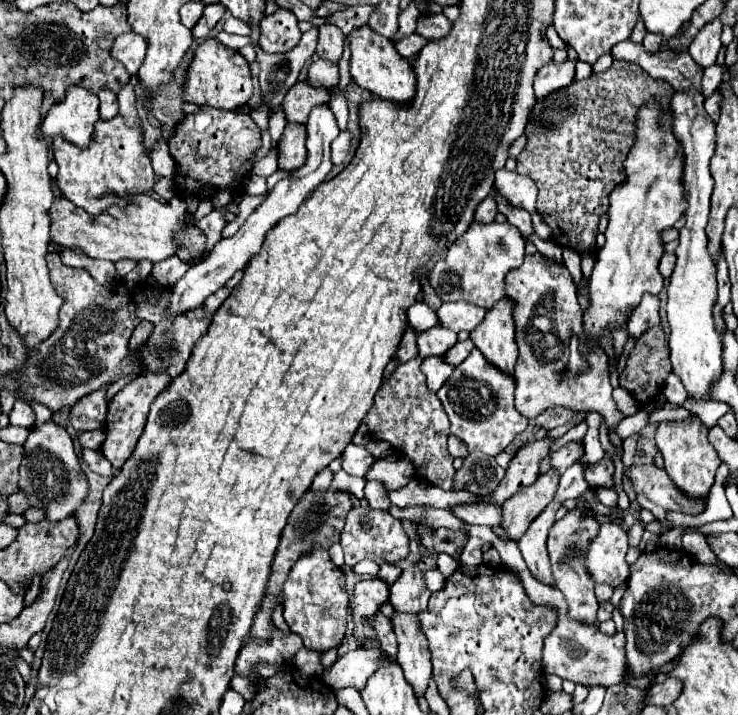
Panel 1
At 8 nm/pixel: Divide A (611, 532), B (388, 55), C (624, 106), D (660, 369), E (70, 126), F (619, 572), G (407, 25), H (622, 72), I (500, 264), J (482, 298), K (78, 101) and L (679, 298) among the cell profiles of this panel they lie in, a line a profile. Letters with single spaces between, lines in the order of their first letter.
A F
B
C H
D
E K
G
I J
L

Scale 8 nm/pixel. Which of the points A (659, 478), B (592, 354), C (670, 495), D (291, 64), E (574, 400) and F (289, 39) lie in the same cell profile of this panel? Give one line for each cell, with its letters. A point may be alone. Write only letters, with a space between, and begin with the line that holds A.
A C
B E
D
F

